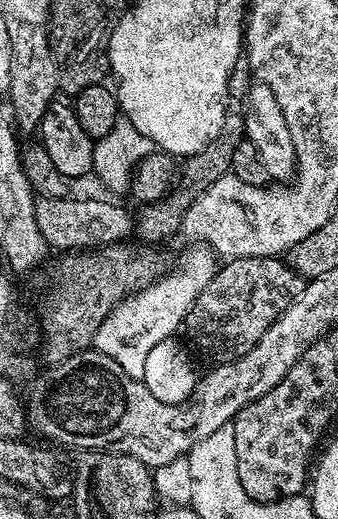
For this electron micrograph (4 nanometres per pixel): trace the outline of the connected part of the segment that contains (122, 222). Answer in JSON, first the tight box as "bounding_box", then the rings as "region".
{"bounding_box":[36,199,132,253],"region":[[[43,199],[36,202],[36,223],[44,233],[47,248],[59,247],[62,253],[82,253],[87,249],[101,249],[107,245],[118,245],[132,231],[132,215],[122,207],[110,203],[106,211],[94,211],[90,203],[70,203],[65,199]]]}

